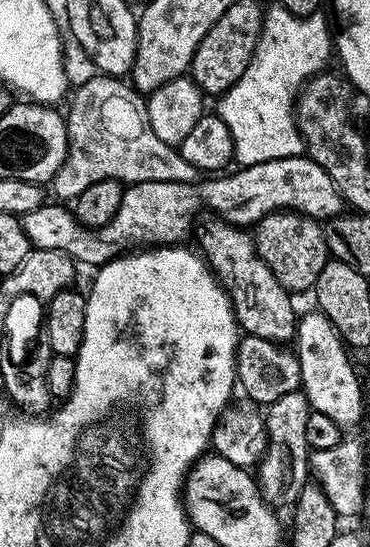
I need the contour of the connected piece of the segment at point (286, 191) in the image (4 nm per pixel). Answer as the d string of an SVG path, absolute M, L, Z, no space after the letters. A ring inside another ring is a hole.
M307 154L247 164L236 170L238 172L202 179L198 184L151 181L130 184L124 189L118 212L102 228L81 225L61 202L42 203L41 207L20 217L20 222L34 249L62 252L78 265L100 266L138 246L177 246L188 236L190 239L195 228L193 215L197 212L197 200L209 208L205 210L212 215L238 226L256 225L269 212L301 212L312 220L324 222L346 211L345 199L339 194L335 182L331 182L331 174Z

